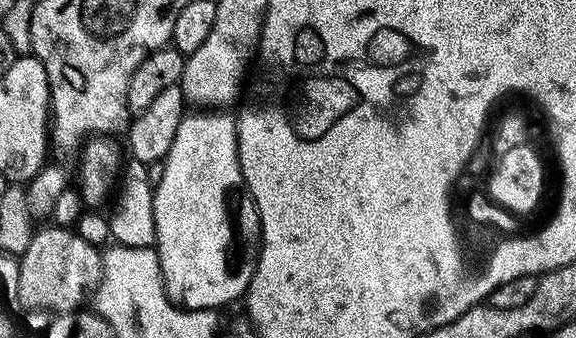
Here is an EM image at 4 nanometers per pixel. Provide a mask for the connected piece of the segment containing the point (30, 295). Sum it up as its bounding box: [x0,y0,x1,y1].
[16,225,102,313]

